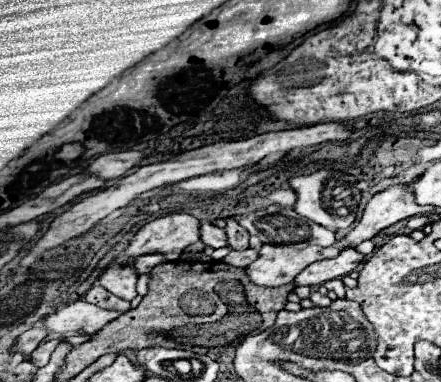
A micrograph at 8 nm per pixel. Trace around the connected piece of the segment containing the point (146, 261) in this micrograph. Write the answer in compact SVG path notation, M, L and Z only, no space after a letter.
M149 252L149 254L141 254L135 262L135 268L137 268L137 274L143 274L143 272L149 272L153 266L165 262L165 254L163 252Z

